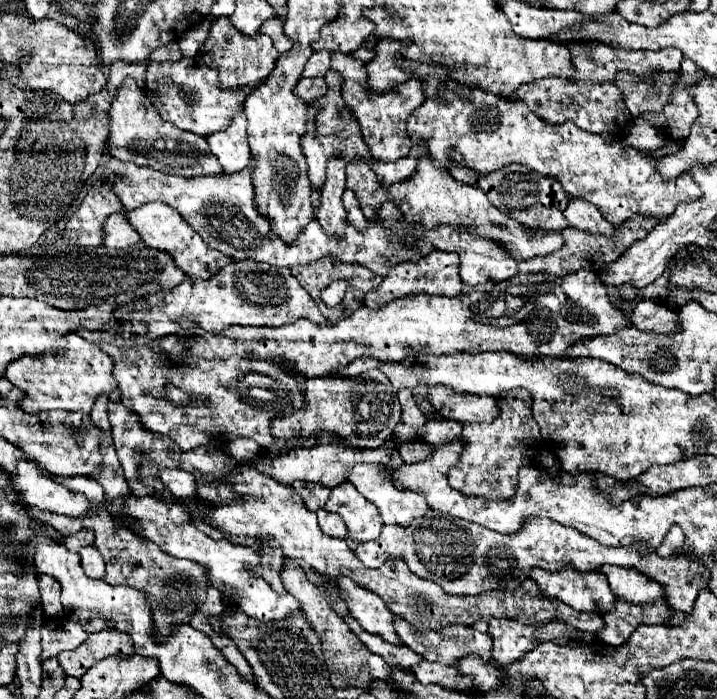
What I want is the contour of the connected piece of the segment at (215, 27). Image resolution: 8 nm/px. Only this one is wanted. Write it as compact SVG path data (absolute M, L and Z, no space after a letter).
M219 17L211 23L211 31L207 37L207 67L219 71L223 89L235 89L235 87L255 89L275 69L277 57L279 53L275 53L271 37L267 35L261 35L257 39L245 37L231 25L229 17Z

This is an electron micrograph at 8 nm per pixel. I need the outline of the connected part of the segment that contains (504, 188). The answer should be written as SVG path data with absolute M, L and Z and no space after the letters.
M509 165L507 169L495 171L491 175L479 177L475 175L471 169L467 167L451 167L451 177L455 177L455 181L465 183L465 185L479 185L489 201L501 211L507 213L511 219L531 227L531 229L549 229L549 231L561 231L565 227L569 227L567 219L563 217L563 209L567 207L567 193L563 193L563 187L551 179L551 177L539 177L539 173L523 167L523 165Z

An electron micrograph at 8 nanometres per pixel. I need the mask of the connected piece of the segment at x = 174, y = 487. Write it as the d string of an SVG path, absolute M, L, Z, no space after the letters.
M165 469L161 473L161 483L165 487L169 487L169 491L179 499L193 497L195 495L195 487L197 487L195 475L187 473L187 471L179 471L179 469Z

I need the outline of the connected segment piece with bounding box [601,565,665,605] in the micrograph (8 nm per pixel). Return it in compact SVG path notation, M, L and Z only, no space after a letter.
M605 565L601 571L607 575L615 597L625 599L627 603L641 605L641 603L653 603L655 599L665 597L663 585L655 585L655 581L649 581L647 577L643 577L643 573L635 569Z

